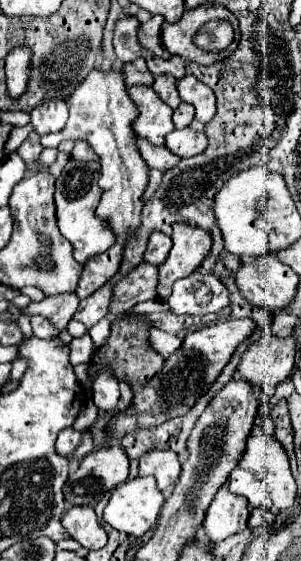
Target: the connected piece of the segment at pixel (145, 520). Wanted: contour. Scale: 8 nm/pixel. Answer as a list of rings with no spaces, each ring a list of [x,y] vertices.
[[[137,477],[137,479],[125,481],[123,485],[119,485],[113,491],[113,495],[105,507],[105,513],[103,513],[103,521],[109,523],[119,533],[127,533],[131,537],[143,537],[147,531],[151,531],[155,527],[159,509],[163,503],[165,503],[165,497],[157,489],[155,479],[153,477]]]

